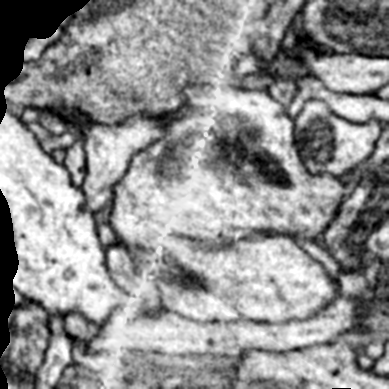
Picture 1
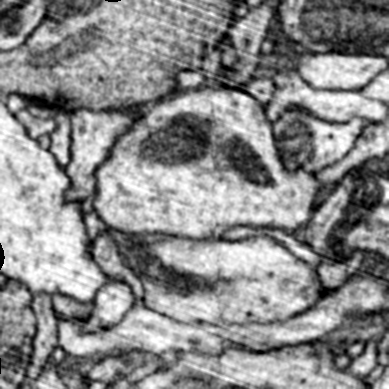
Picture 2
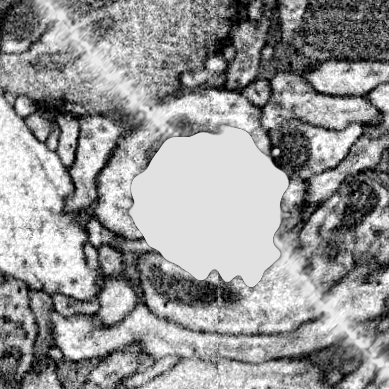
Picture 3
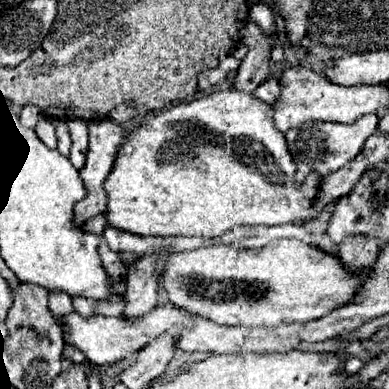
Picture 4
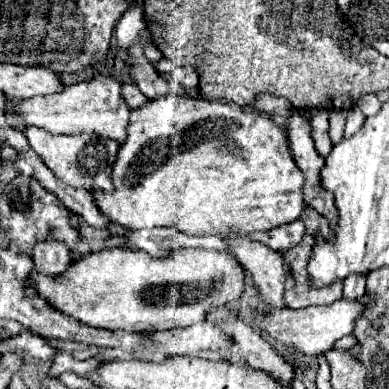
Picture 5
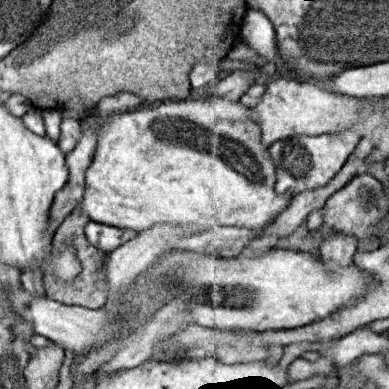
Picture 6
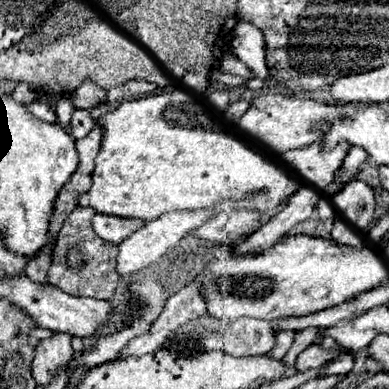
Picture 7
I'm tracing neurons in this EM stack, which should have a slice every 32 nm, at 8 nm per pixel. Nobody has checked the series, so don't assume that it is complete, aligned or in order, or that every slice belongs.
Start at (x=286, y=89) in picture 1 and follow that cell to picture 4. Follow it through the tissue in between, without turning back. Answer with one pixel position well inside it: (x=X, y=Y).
(x=268, y=92)

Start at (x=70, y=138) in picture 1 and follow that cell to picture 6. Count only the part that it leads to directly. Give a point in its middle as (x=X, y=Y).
(x=33, y=120)

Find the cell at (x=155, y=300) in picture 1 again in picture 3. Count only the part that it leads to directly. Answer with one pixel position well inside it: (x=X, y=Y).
(x=110, y=261)

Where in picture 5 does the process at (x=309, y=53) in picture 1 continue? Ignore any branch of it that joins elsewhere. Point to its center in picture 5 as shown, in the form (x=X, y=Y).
(x=15, y=82)

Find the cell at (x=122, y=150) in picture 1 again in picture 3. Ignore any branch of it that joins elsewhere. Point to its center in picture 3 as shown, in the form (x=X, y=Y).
(x=98, y=138)

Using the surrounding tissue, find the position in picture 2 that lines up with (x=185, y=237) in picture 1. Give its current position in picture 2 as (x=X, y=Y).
(x=168, y=236)

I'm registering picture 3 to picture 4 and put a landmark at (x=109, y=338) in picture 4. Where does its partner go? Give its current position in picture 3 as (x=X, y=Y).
(x=85, y=335)

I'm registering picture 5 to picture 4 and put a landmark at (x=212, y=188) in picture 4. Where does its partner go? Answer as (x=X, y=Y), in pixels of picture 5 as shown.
(x=193, y=189)

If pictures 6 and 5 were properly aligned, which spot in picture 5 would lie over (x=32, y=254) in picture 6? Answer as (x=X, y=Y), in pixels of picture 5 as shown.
(x=356, y=254)

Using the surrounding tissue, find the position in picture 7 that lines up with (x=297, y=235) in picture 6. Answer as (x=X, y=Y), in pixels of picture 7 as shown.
(x=309, y=221)

